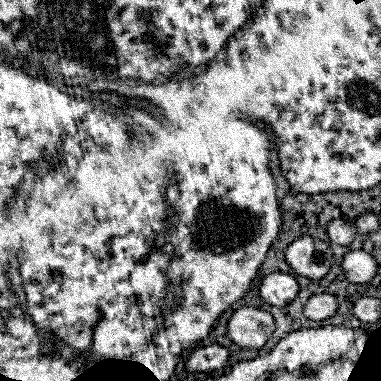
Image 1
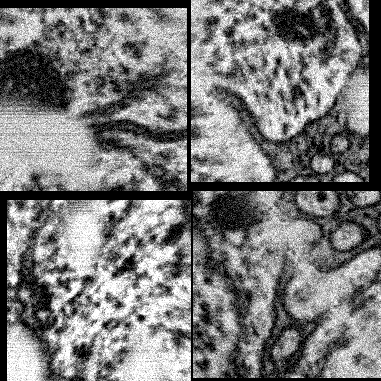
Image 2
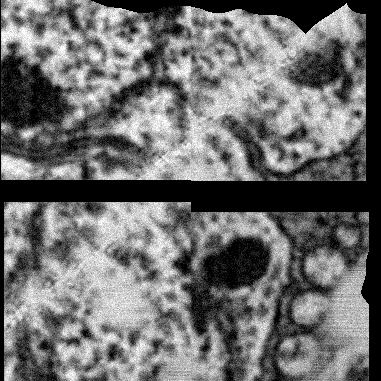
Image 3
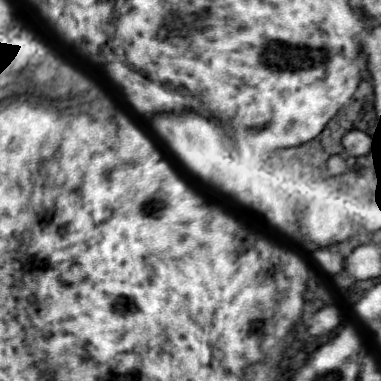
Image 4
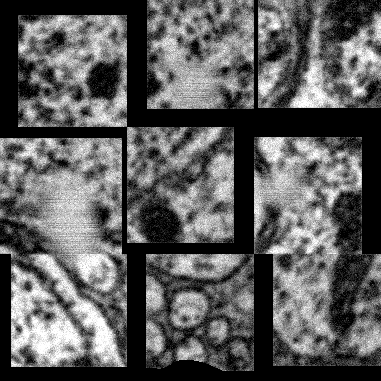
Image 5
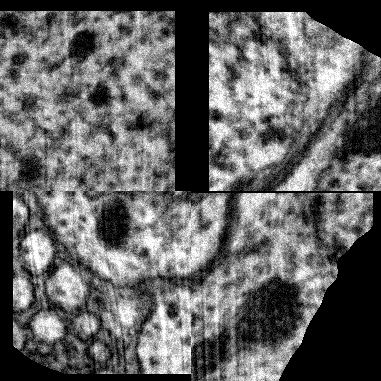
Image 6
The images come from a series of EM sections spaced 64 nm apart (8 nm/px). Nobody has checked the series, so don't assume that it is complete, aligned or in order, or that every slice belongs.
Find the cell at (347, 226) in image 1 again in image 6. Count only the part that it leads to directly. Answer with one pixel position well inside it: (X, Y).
(87, 324)

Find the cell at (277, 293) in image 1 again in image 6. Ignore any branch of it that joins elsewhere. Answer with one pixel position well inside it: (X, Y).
(37, 250)

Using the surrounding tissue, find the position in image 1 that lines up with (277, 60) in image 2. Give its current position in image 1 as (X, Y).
(333, 122)

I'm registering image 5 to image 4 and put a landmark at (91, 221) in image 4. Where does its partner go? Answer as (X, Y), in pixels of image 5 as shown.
(201, 36)

